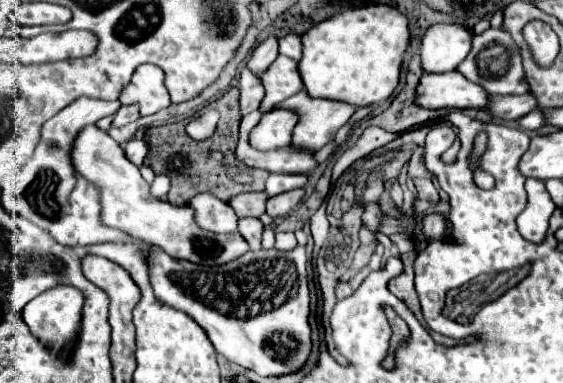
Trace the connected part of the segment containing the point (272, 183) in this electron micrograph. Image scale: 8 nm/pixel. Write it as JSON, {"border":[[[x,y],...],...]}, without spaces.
{"border":[[[270,175],[264,191],[266,191],[268,197],[274,197],[274,195],[280,195],[280,193],[304,187],[306,181],[308,181],[306,175]]]}

